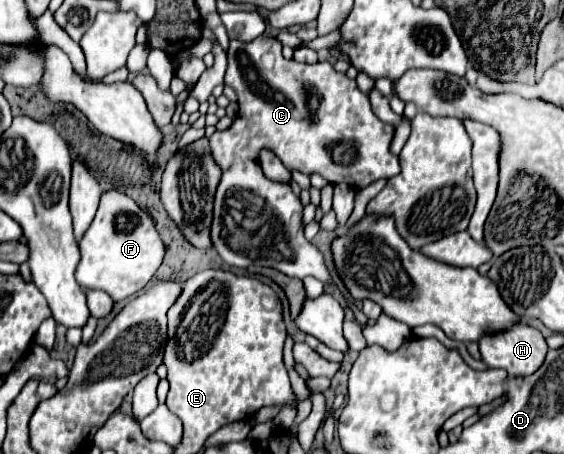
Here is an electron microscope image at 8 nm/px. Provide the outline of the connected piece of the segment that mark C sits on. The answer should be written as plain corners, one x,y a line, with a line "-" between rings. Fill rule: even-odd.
259,35
249,43
233,39
229,47
229,65
225,73
225,83
235,89
241,111
237,113
231,129
215,131
209,137
211,153
223,171
229,169
235,157
259,161
259,151
263,147
275,151
275,155
283,161
283,165
289,171
299,169
305,175
321,173
331,185
347,183
355,189
363,189
373,181
391,179
401,171
399,157
389,151
395,127
383,123
371,111
369,97
357,87
357,83
349,79
345,73
337,73
329,61
317,61
313,65
305,65
293,59
285,59
281,55
281,43
269,35

